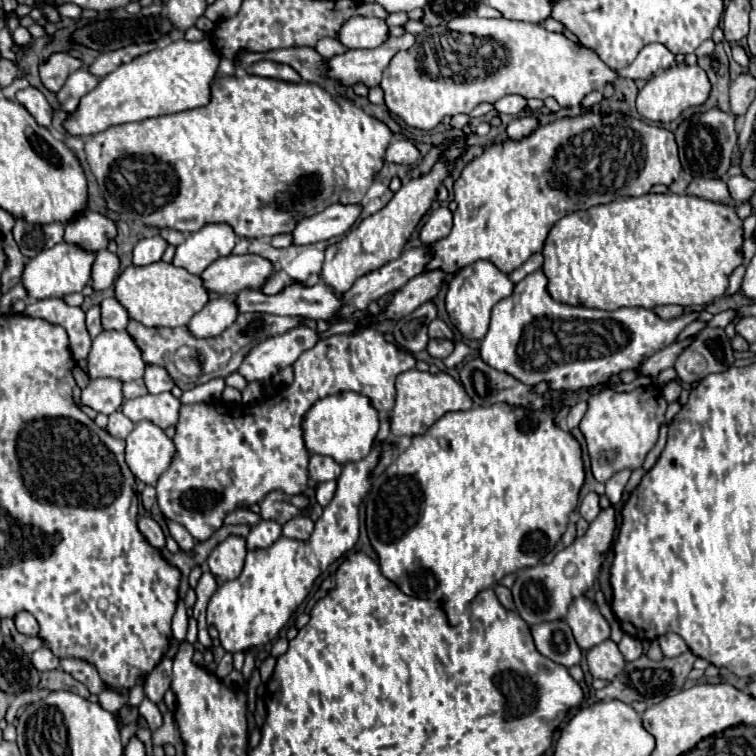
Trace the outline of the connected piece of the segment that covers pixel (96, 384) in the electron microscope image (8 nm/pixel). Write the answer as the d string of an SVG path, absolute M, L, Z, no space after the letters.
M97 378L81 392L81 402L101 414L113 414L123 404L123 382L115 378Z

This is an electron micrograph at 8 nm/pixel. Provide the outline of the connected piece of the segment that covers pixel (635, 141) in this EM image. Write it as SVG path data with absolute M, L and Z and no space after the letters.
M583 112L575 118L563 118L555 120L553 124L539 126L523 140L493 144L463 168L459 180L455 182L457 212L453 230L447 238L431 244L433 260L427 268L443 268L447 274L453 274L455 270L461 270L463 266L477 260L489 260L501 272L509 274L527 262L531 254L543 250L551 228L565 214L587 210L597 204L607 204L615 198L643 196L655 184L669 186L679 178L679 170L681 162L673 132L625 114L599 116L593 112Z

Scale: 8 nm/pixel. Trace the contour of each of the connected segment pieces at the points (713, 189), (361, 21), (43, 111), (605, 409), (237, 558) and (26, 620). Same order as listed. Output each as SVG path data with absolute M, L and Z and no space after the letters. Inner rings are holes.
M697 178L693 180L687 190L687 194L691 196L699 196L699 198L705 198L705 200L711 200L711 202L723 202L723 204L729 204L733 202L729 192L727 192L727 184L723 180L705 180L705 178Z
M353 16L343 24L337 38L347 48L377 48L389 38L389 26L379 18Z
M29 86L29 88L25 88L25 90L19 90L19 92L17 92L17 102L23 104L23 106L29 110L29 114L31 114L41 126L45 126L45 128L51 126L53 110L51 110L47 98L45 98L37 88L31 88L31 86Z
M641 386L631 392L603 390L601 394L589 396L589 408L579 424L581 434L587 442L587 452L591 460L591 472L597 482L607 482L615 472L623 468L639 468L645 462L645 454L655 446L659 436L659 426L665 422L667 400L661 394L661 388ZM607 452L607 468L601 468L597 456Z
M243 536L225 538L221 544L213 548L213 552L207 558L211 574L221 580L235 580L243 570L245 554L247 554L247 542Z
M19 612L19 616L15 616L15 624L17 624L17 630L25 636L37 636L39 634L39 624L29 612Z

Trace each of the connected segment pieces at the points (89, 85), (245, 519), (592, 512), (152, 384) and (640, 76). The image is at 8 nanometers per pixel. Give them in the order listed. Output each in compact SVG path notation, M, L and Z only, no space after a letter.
M79 68L77 72L73 72L73 74L67 78L65 86L57 92L57 100L59 100L61 108L63 108L67 114L75 114L77 108L79 108L81 98L83 98L87 92L91 92L99 82L101 82L101 78L95 76L95 74L91 74L91 72L85 70L85 68Z
M239 508L239 510L233 510L225 516L225 522L223 524L249 524L249 526L255 526L261 518L257 514L253 514L251 510L247 508Z
M589 492L589 494L581 500L581 504L579 504L579 514L581 514L587 522L593 522L599 512L601 512L601 508L599 508L599 496L597 496L595 492Z
M147 366L147 372L145 372L145 384L147 384L147 390L151 394L161 394L161 392L171 392L173 390L173 380L169 376L169 372L163 368L163 366Z
M647 44L635 62L623 70L617 70L623 78L631 80L649 80L657 70L669 68L675 62L675 56L663 44Z

